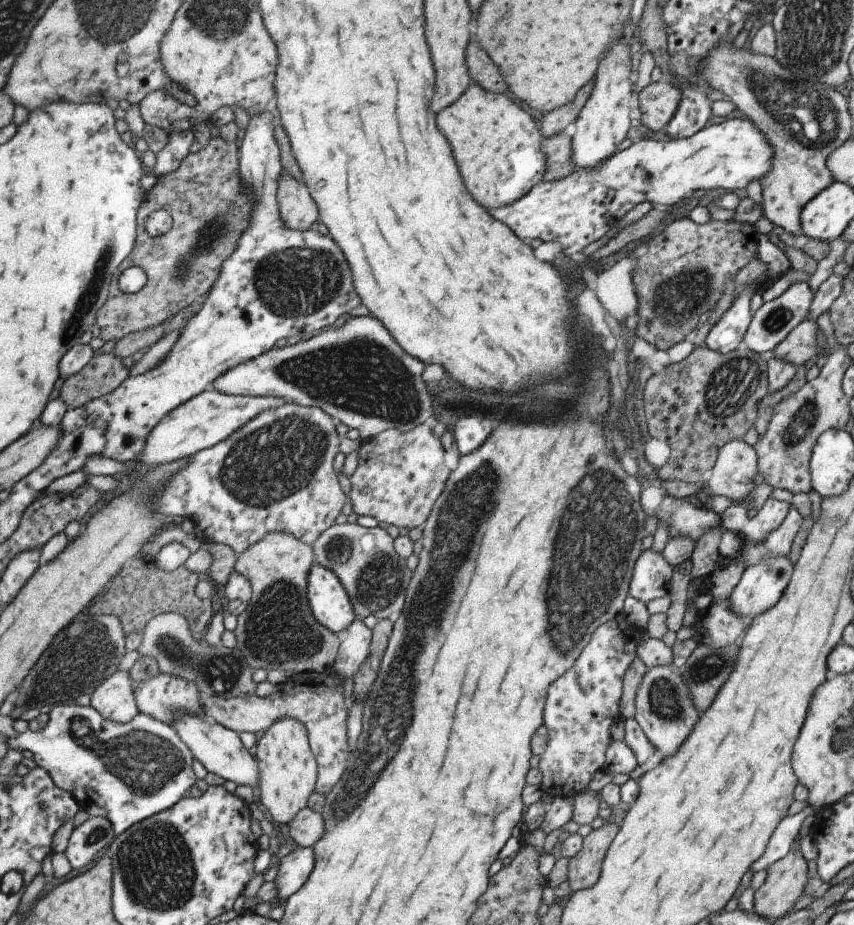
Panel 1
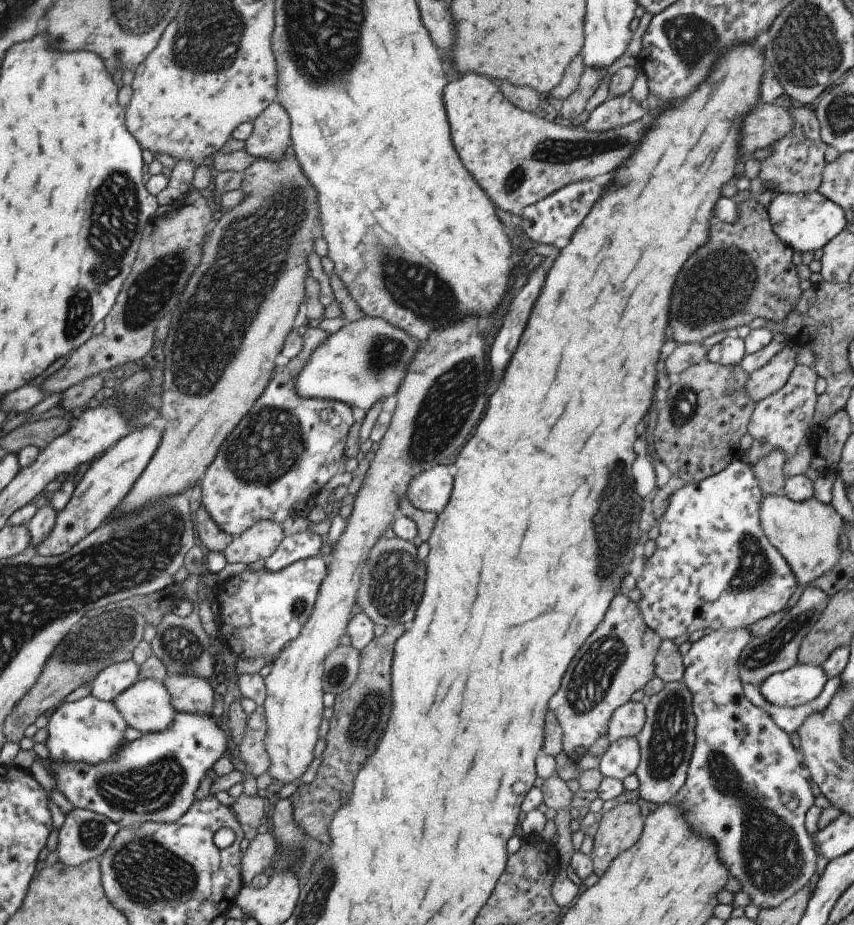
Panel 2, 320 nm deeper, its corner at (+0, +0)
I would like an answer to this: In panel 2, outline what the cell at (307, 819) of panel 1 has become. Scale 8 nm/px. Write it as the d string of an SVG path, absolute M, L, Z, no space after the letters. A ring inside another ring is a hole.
M265 832L257 833L249 842L240 858L239 878L243 885L249 885L251 880L263 872L269 871L271 856L275 856L274 836Z

